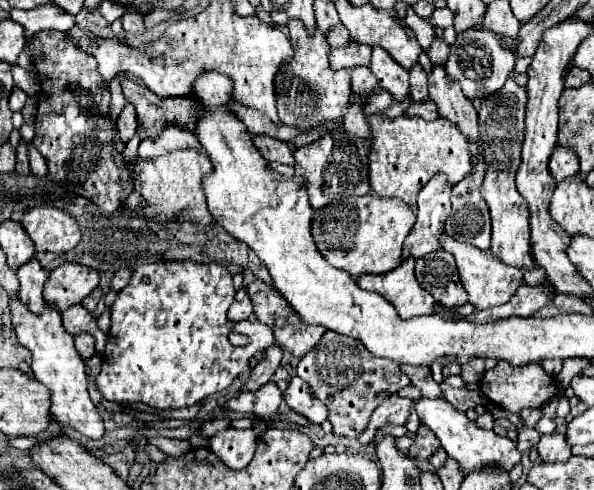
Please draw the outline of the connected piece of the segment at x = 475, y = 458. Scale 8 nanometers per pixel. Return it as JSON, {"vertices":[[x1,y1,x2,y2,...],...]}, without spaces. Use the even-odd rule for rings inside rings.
{"vertices":[[422,397,422,399,418,399,416,401,416,413,418,413,420,421,428,429,432,429,434,435,440,439,440,445,446,449,446,453,452,459,456,459,466,473,472,469,480,469,484,465,492,465,492,463,500,463,506,471,510,471,516,463,520,463,522,453,516,449,516,443,512,439,496,435,494,431,480,429,462,411,454,409,444,397,436,397,436,399]]}

